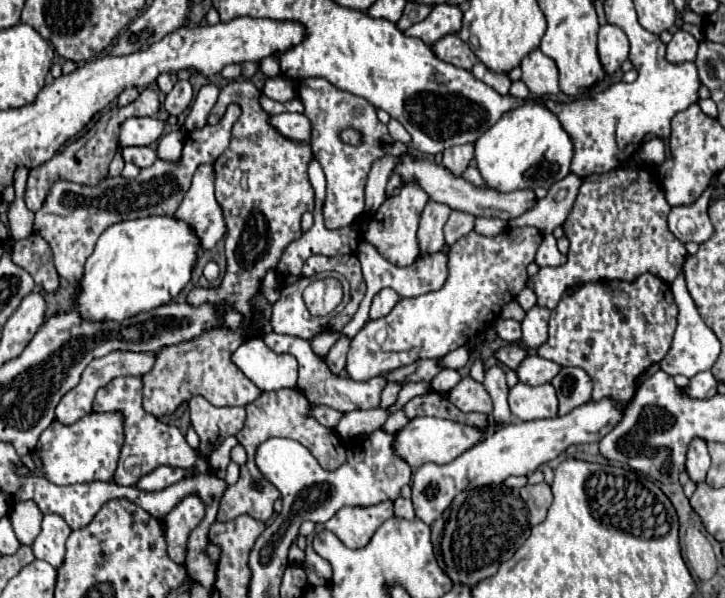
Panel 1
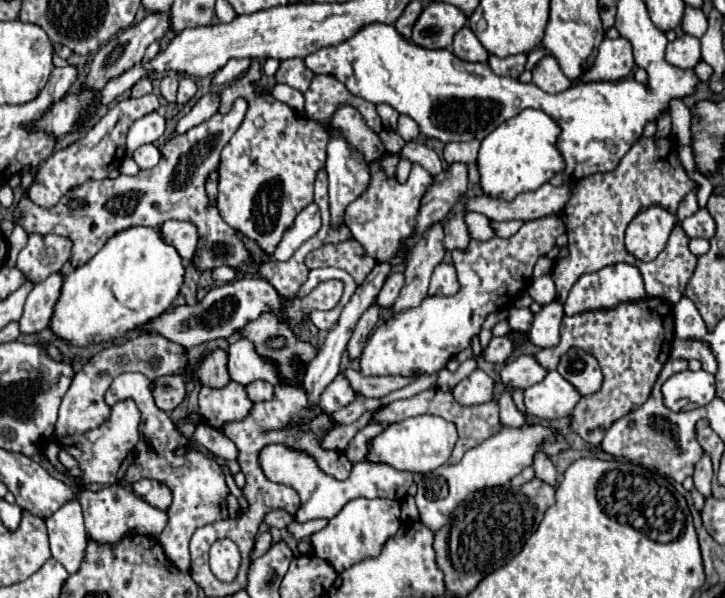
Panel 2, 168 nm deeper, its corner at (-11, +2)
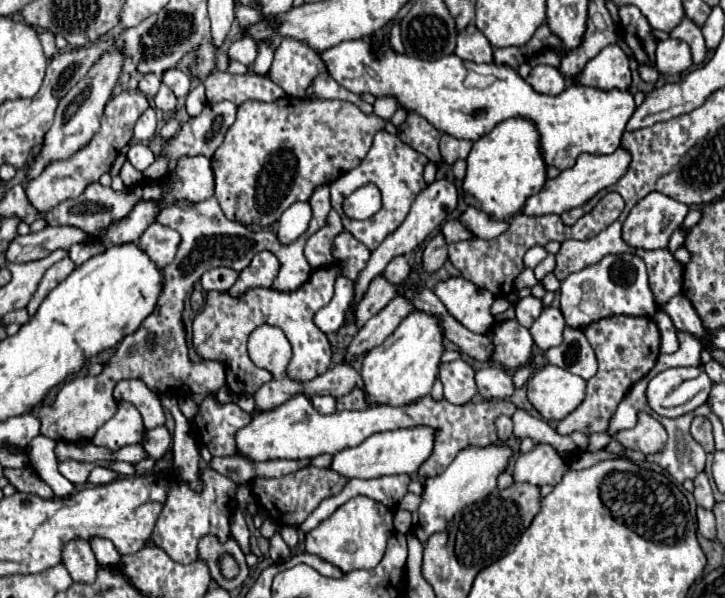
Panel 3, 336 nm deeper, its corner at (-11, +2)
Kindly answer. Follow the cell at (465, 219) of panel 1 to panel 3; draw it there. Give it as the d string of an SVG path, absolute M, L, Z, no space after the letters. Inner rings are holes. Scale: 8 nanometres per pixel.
M438 233L436 237L432 237L424 249L424 257L422 257L422 267L426 271L438 271L442 267L442 263L448 259L448 243L444 239L442 233Z

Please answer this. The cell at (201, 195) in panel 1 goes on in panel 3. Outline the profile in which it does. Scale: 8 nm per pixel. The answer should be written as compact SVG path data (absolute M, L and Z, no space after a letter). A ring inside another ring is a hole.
M152 223L138 239L138 245L150 255L152 261L156 261L158 267L166 267L176 257L180 235L170 227Z

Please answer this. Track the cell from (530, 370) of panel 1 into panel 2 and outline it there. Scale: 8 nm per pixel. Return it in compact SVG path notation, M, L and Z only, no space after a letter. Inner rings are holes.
M520 355L512 363L508 361L500 371L500 381L506 389L528 389L544 379L546 371L536 363L532 355Z

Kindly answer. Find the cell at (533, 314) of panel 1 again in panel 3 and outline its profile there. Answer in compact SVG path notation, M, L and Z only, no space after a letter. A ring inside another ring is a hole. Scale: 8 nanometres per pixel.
M546 307L530 327L530 335L542 351L548 351L550 347L556 347L562 343L564 325L566 323L564 323L562 311L556 307Z

